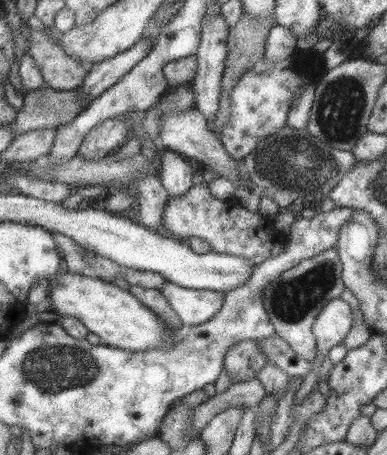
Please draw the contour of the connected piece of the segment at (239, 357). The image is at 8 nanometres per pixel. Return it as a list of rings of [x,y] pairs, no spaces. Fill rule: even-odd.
[[[243,339],[224,352],[223,369],[231,381],[254,379],[267,362],[257,340]]]

